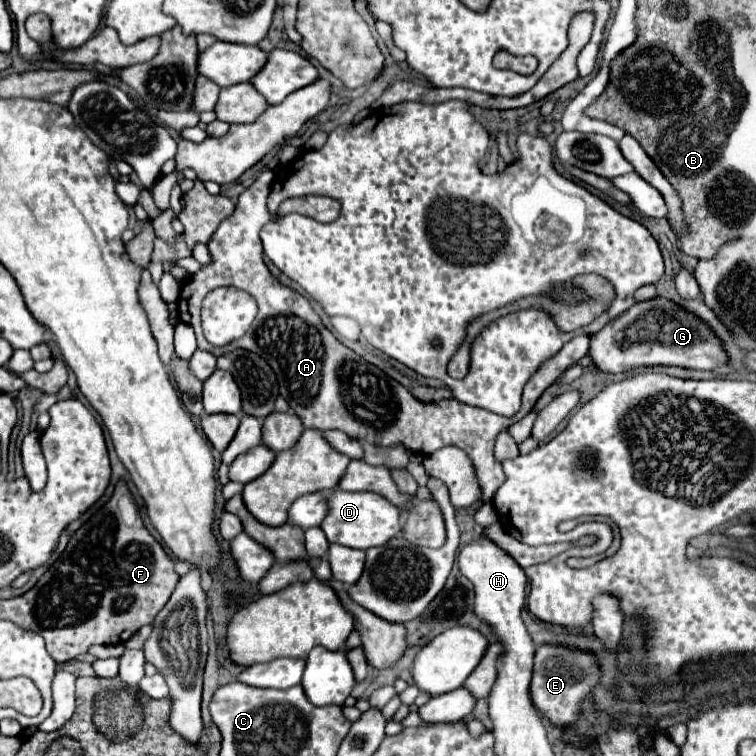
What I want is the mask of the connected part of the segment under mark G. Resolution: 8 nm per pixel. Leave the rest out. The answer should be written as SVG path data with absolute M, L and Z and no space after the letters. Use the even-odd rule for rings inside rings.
M651 298L633 304L621 316L613 318L599 334L591 336L589 354L603 372L627 372L637 366L683 366L699 370L715 370L729 364L723 340L693 312L681 308L669 298Z

